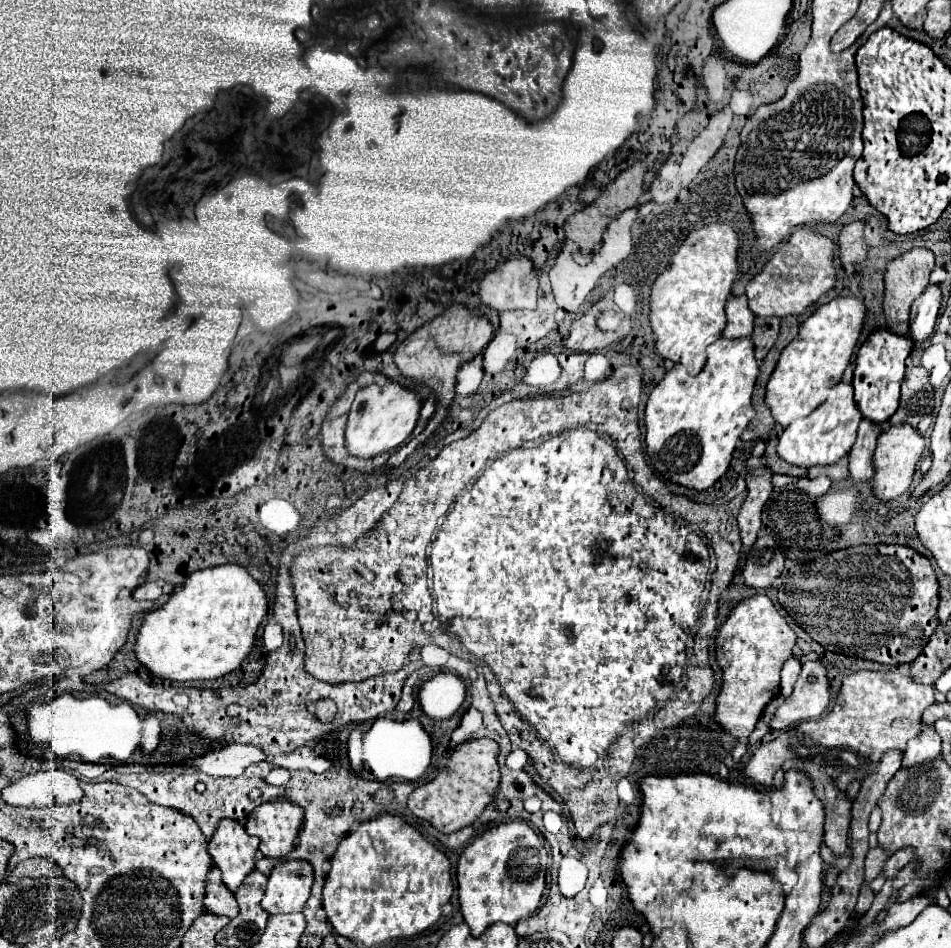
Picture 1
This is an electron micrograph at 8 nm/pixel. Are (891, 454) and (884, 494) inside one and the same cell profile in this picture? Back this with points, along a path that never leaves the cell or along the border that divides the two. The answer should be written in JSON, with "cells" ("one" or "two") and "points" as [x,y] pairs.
{"cells":"one","points":[[888,492]]}

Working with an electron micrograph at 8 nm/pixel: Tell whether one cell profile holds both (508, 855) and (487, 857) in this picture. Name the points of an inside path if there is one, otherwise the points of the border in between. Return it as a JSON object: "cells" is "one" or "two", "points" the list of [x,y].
{"cells":"one","points":[[497,852]]}

